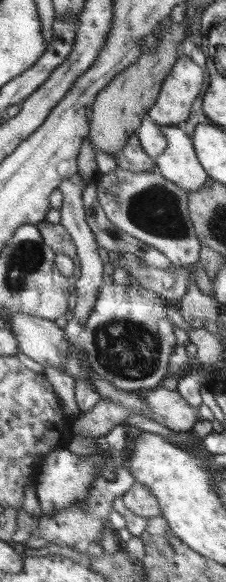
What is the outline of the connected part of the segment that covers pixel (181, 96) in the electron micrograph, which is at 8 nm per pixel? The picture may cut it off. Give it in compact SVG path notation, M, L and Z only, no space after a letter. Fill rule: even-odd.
M181 55L161 85L156 103L148 116L157 125L176 126L186 121L192 111L192 101L198 97L204 83L204 71L191 57Z

